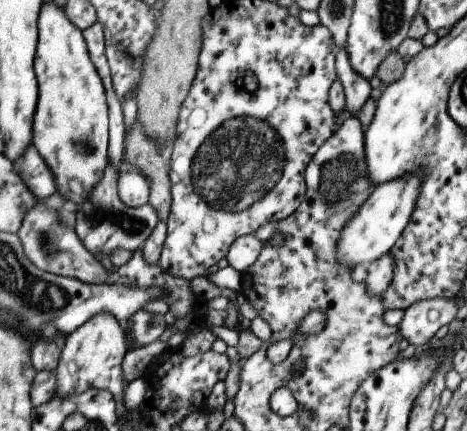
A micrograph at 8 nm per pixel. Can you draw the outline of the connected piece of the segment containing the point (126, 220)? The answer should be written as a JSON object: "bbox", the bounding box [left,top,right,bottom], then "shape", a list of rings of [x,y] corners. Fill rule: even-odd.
{"bbox":[74,159,160,257],"shape":[[[109,159],[102,179],[93,187],[89,198],[78,207],[78,211],[75,211],[76,226],[74,230],[84,247],[96,257],[98,252],[109,255],[116,248],[128,248],[134,253],[144,245],[160,220],[157,211],[149,203],[139,208],[128,207],[118,197],[118,178],[118,170],[111,165]]]}

